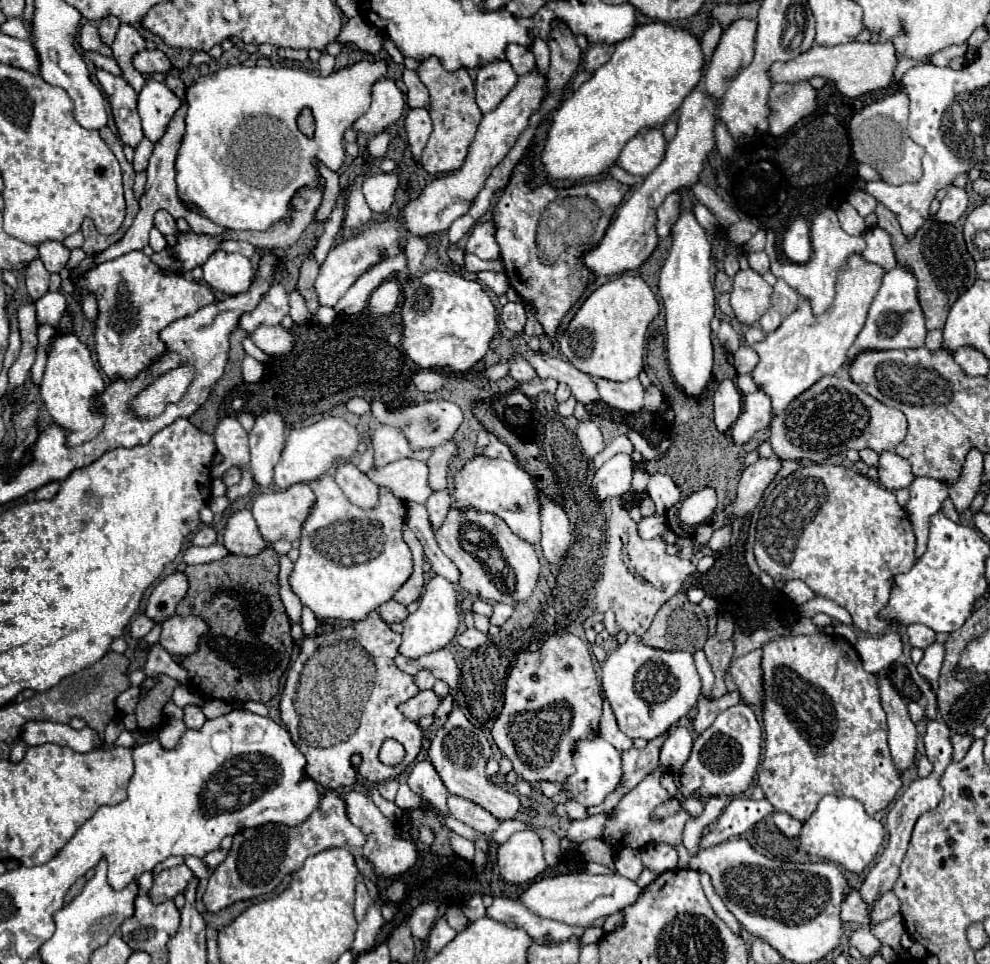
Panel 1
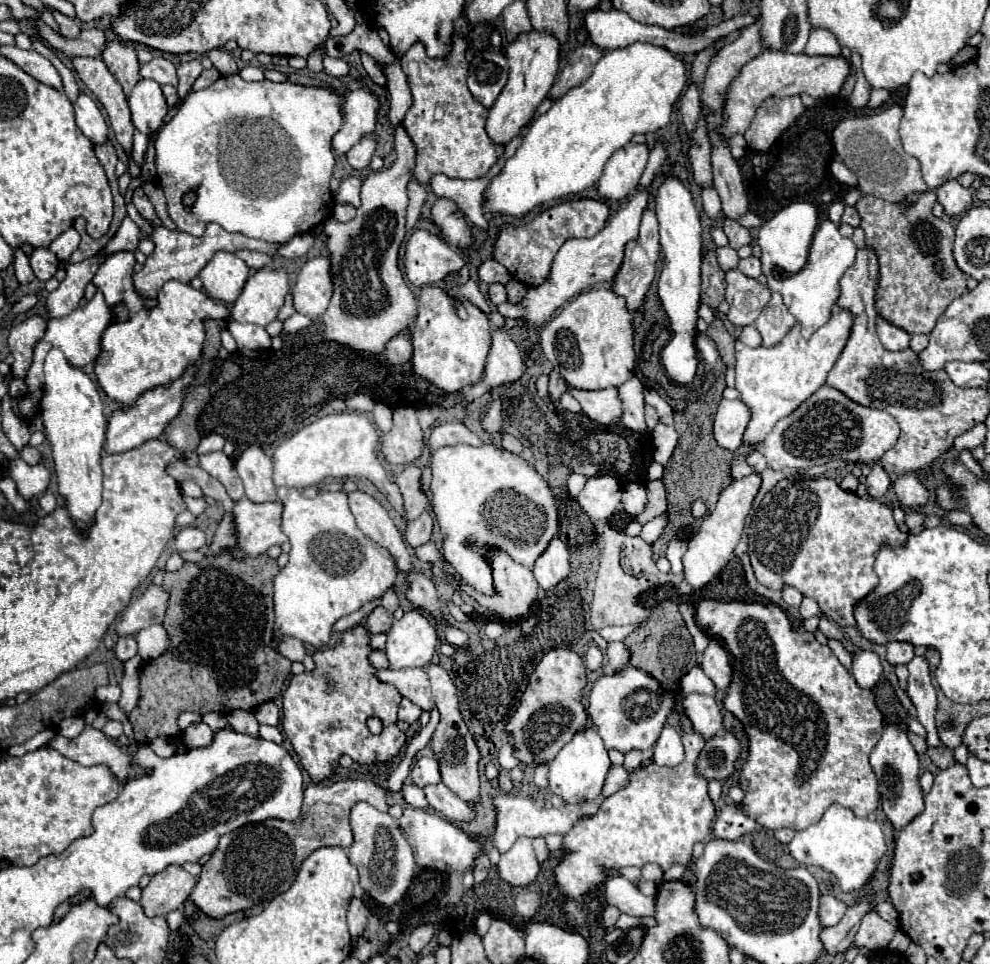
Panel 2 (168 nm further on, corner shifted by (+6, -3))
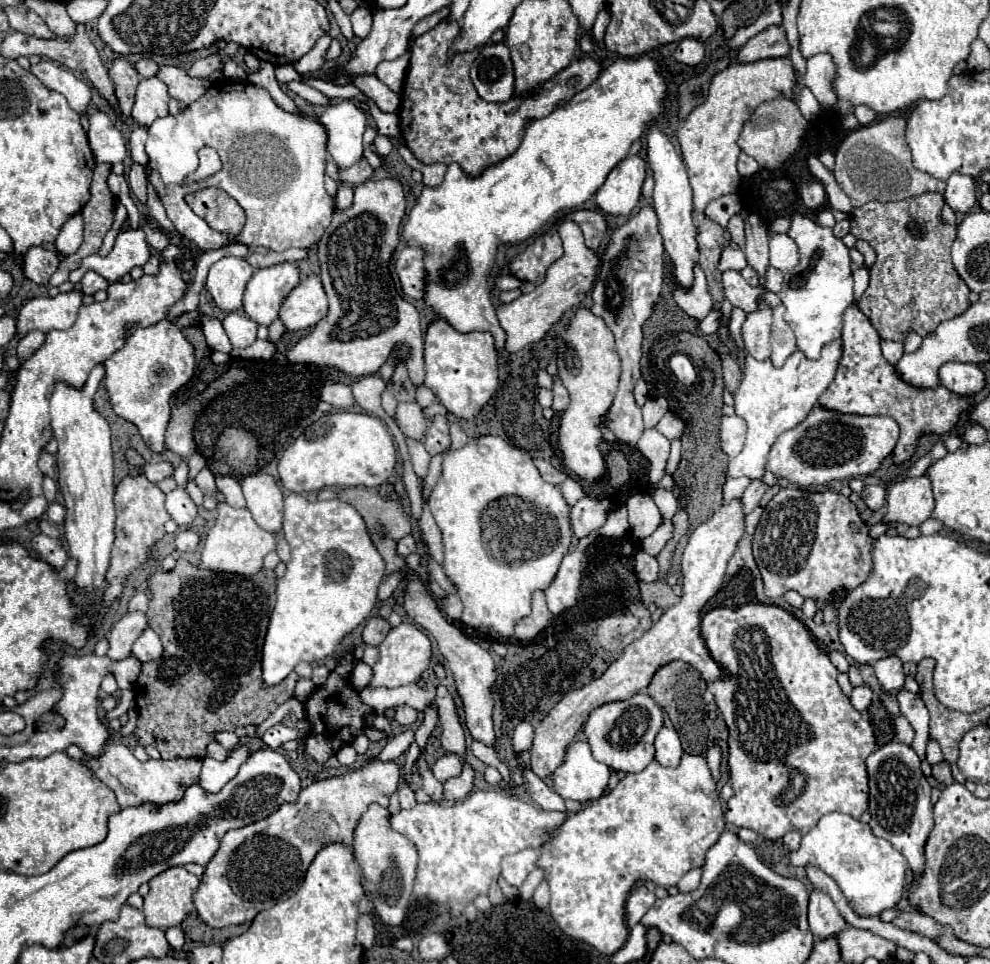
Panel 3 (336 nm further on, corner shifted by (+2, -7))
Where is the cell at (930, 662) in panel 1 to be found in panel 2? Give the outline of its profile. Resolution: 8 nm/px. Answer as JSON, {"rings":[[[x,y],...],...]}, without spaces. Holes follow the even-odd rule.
{"rings":[[[914,657],[908,663],[910,679],[908,679],[908,695],[918,711],[918,721],[926,729],[926,743],[928,747],[938,747],[940,737],[936,733],[934,725],[934,713],[936,713],[936,691],[930,681],[928,663],[924,657]]]}

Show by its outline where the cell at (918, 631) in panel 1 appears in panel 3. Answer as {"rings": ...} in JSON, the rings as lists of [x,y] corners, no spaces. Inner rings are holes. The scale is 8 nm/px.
{"rings":[[[890,655],[890,657],[884,657],[884,659],[878,659],[874,663],[874,671],[876,671],[876,677],[880,681],[880,685],[888,691],[896,691],[904,685],[904,663],[896,657],[896,655]]]}

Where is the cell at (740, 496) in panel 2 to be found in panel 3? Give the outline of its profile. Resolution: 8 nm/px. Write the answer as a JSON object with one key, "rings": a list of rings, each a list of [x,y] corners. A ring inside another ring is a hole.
{"rings":[[[732,499],[730,503],[722,503],[722,507],[708,519],[708,529],[696,529],[696,533],[692,535],[692,545],[686,545],[686,551],[682,555],[682,601],[666,609],[660,621],[652,625],[652,629],[646,631],[640,639],[626,645],[622,655],[604,671],[602,677],[590,681],[584,687],[568,691],[560,699],[560,703],[554,705],[550,715],[536,727],[534,745],[530,747],[530,759],[532,759],[532,771],[540,779],[546,779],[562,763],[566,747],[572,743],[574,735],[584,725],[592,709],[608,701],[630,699],[650,683],[654,671],[662,663],[668,663],[672,659],[682,659],[694,665],[706,681],[714,681],[722,675],[720,665],[710,657],[704,639],[700,635],[700,611],[706,605],[706,601],[714,597],[722,587],[726,565],[730,557],[736,553],[738,543],[744,535],[744,527],[746,527],[744,519],[746,515],[744,515],[742,499]]]}

